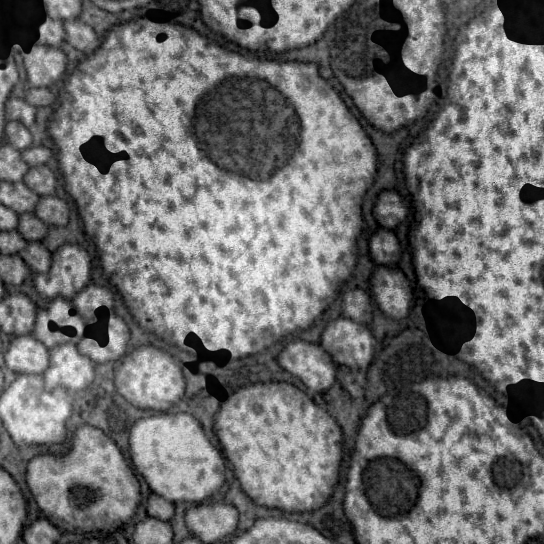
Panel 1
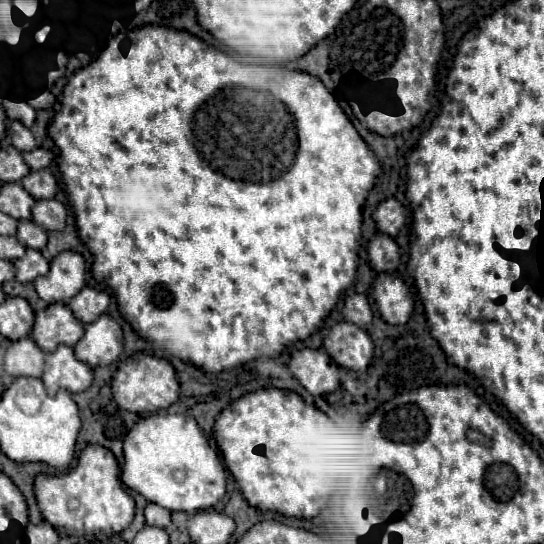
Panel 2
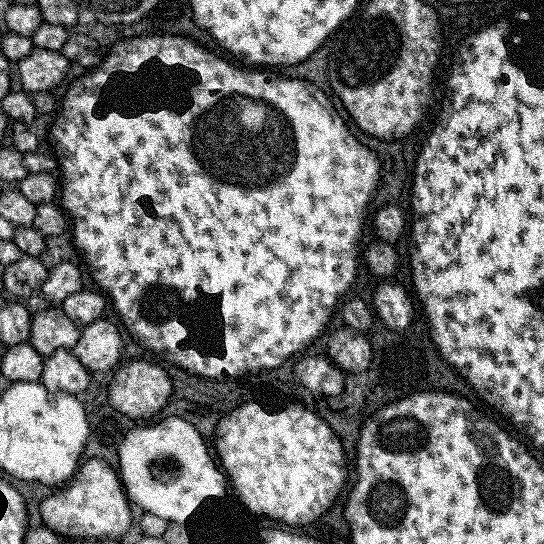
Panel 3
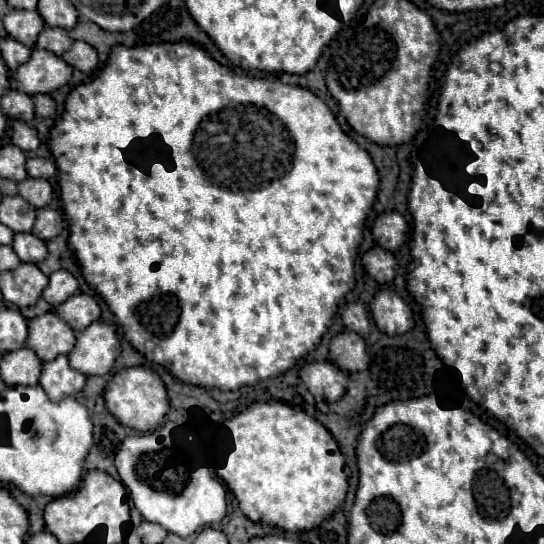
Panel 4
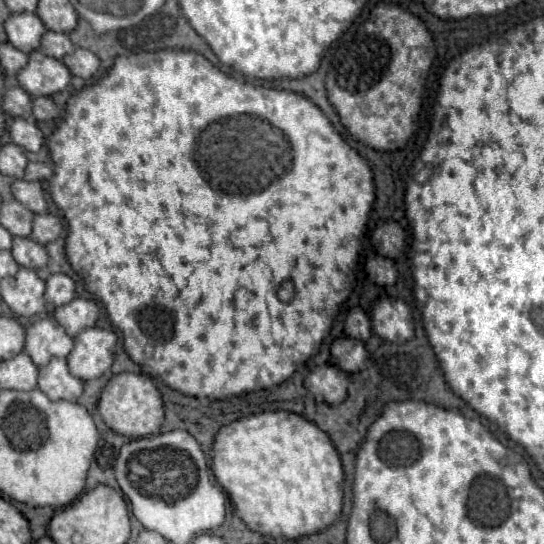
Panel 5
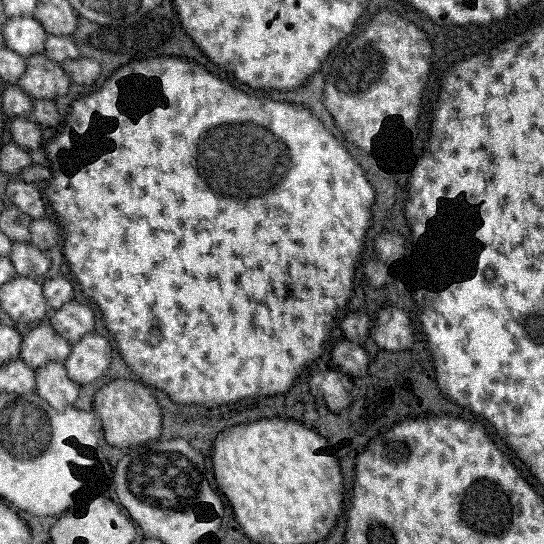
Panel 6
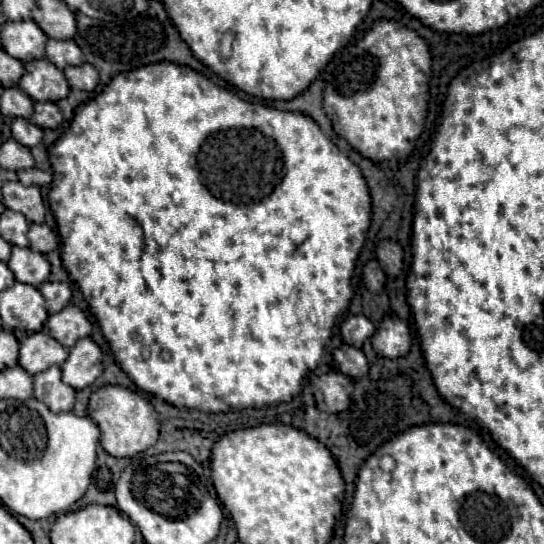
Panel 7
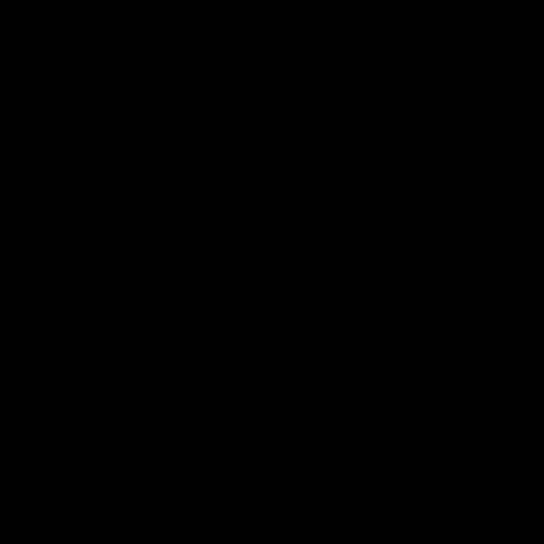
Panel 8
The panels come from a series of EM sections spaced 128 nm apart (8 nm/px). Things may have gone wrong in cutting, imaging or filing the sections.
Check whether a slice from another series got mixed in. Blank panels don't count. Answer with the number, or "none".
none

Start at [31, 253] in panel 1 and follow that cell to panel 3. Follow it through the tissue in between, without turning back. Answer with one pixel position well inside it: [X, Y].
[22, 279]

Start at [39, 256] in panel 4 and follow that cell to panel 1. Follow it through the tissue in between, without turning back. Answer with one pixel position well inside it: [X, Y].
[30, 226]

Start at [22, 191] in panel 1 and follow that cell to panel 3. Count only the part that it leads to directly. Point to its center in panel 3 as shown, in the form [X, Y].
[12, 205]

